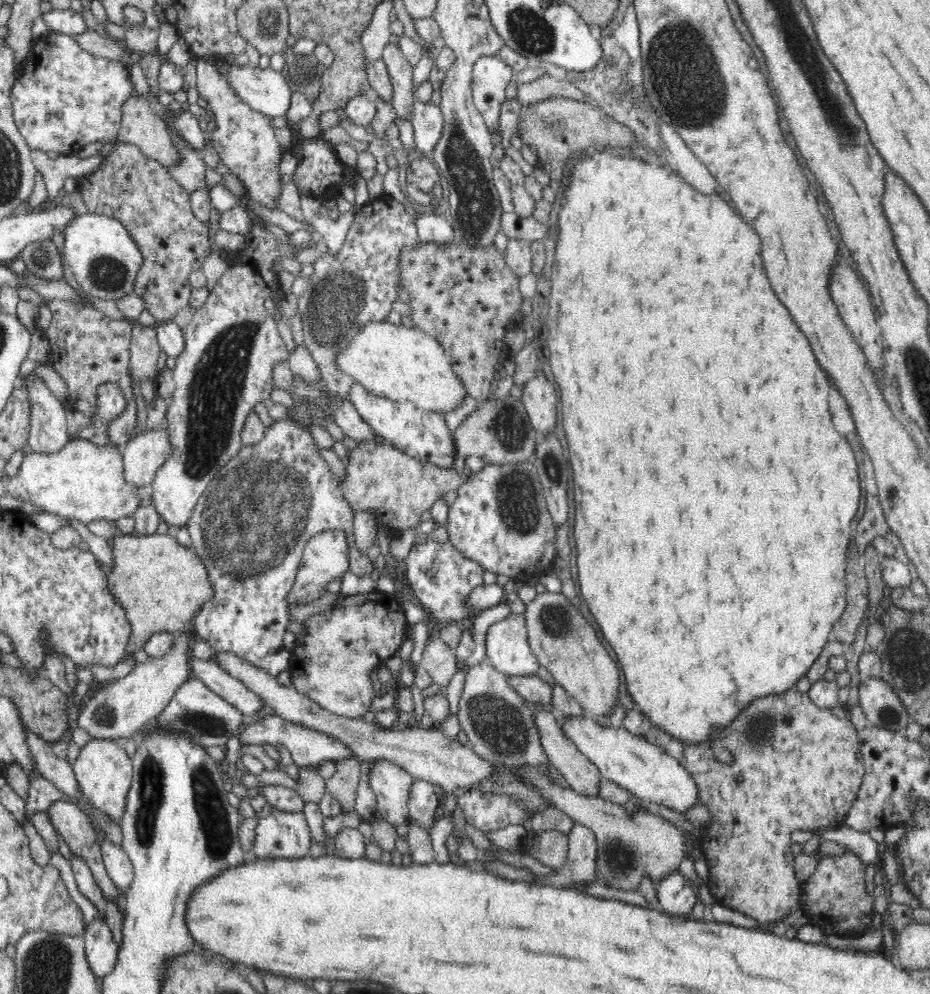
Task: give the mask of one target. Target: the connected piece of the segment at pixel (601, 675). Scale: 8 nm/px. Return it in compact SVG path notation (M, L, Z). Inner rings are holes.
M544 591L526 604L524 619L527 639L537 661L552 674L568 696L578 701L584 712L602 721L611 709L620 706L617 699L620 686L618 665L579 608L562 593Z

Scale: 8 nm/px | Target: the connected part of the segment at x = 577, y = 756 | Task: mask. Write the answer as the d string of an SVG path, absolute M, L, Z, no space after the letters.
M536 707L534 723L536 723L538 732L540 732L540 743L542 743L546 759L566 779L566 782L571 785L571 789L584 795L598 797L602 776L600 776L597 766L592 764L588 758L585 758L584 754L581 754L580 750L574 745L574 742L563 734L563 730L561 730L563 726L561 726L561 722L555 714L549 708Z

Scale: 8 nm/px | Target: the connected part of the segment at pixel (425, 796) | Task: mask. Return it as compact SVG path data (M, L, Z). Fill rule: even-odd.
M417 779L409 793L409 818L420 828L430 830L435 825L434 814L438 799L439 795L434 792L434 785L426 780Z

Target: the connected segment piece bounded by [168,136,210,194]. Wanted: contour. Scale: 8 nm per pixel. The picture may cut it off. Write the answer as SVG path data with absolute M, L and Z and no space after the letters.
M179 136L172 139L172 141L178 147L178 151L181 152L181 160L168 168L170 175L174 176L176 182L181 184L188 191L188 194L194 189L210 188L205 182L206 163L203 161L202 156L198 156L198 153L187 146L185 140L181 140Z

